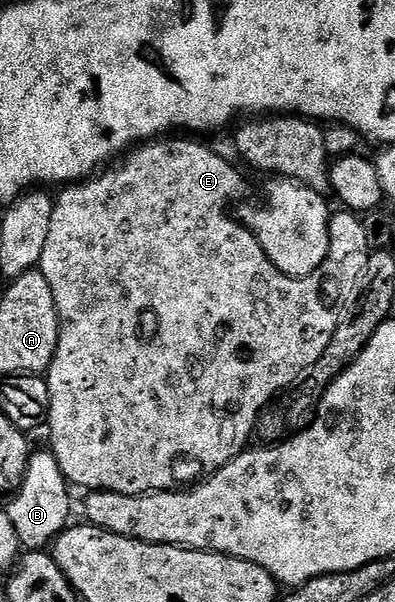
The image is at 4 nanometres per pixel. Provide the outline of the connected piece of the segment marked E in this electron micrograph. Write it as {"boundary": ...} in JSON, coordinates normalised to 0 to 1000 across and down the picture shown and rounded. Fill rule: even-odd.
{"boundary":[[[400,231],[344,243],[263,284],[162,309],[134,337],[129,384],[119,390],[119,405],[109,409],[109,430],[99,442],[109,463],[119,463],[119,472],[129,475],[129,490],[139,490],[139,510],[154,538],[139,596],[119,615],[119,714],[124,733],[134,738],[127,739],[129,751],[167,801],[185,809],[197,806],[213,816],[311,822],[428,816],[446,807],[438,806],[446,799],[468,799],[476,792],[506,794],[522,782],[559,779],[618,752],[643,724],[648,693],[661,679],[704,658],[709,646],[729,640],[734,645],[767,623],[767,616],[785,613],[808,590],[818,590],[828,570],[838,570],[866,505],[937,424],[916,362],[881,350],[846,352],[833,370],[833,422],[810,447],[782,460],[716,457],[691,442],[686,430],[676,430],[656,397],[646,397],[646,390],[597,359],[580,360],[580,334],[608,336],[608,327],[620,321],[620,294],[600,282],[603,276],[575,264],[554,264],[537,244],[499,236],[506,233],[428,233],[438,231]]]}

